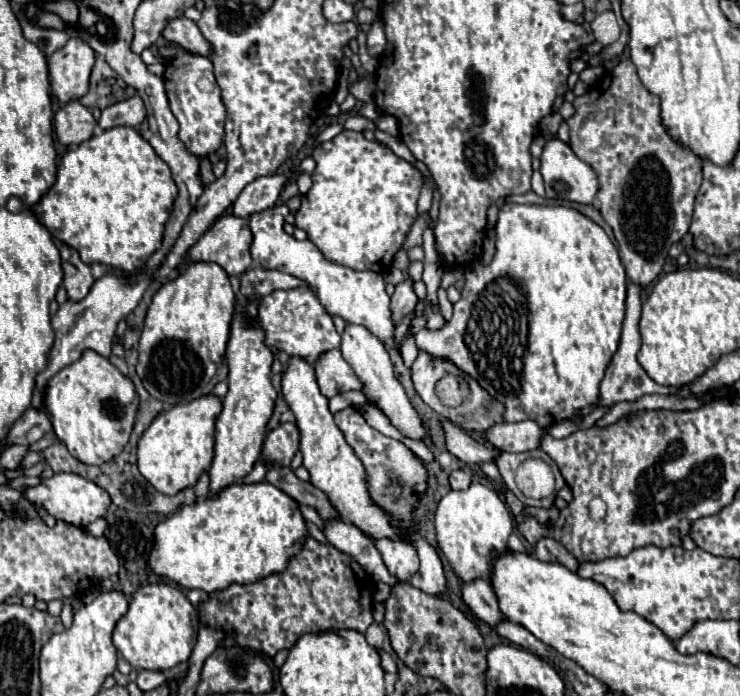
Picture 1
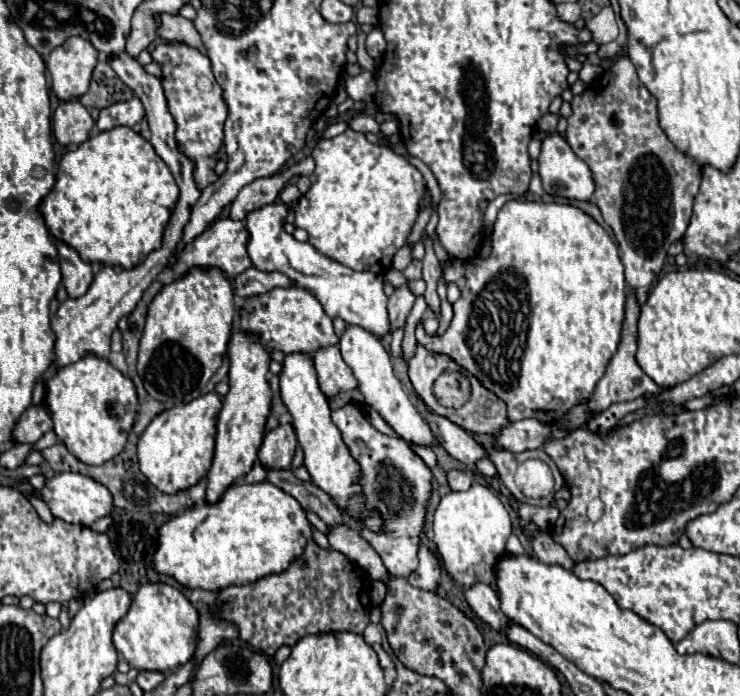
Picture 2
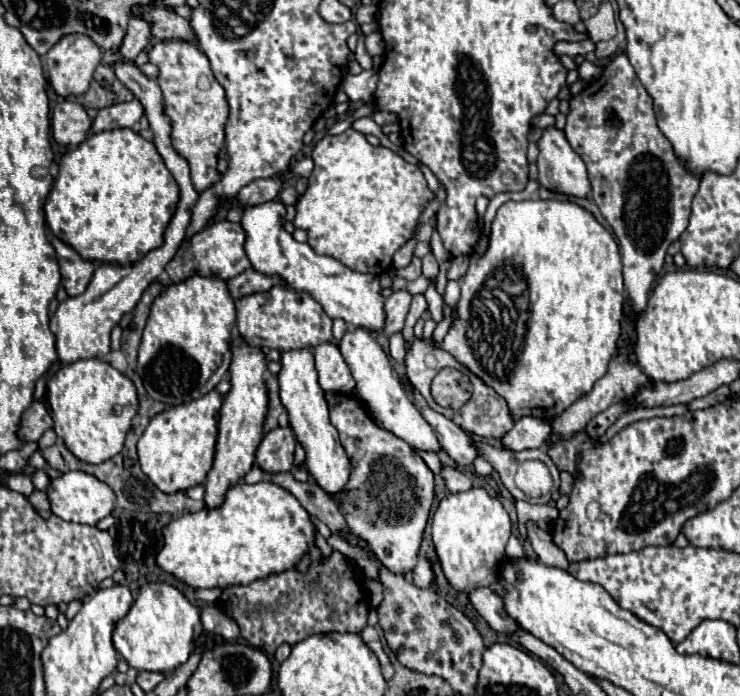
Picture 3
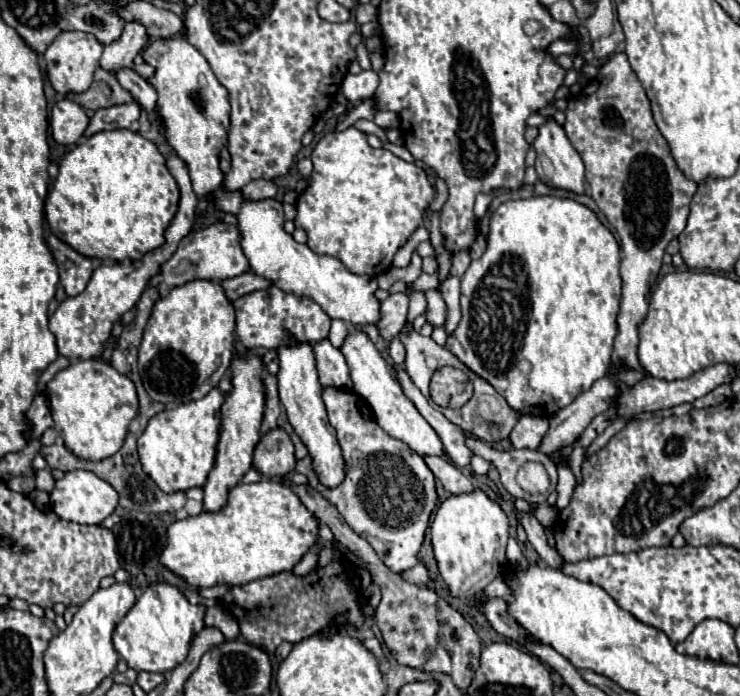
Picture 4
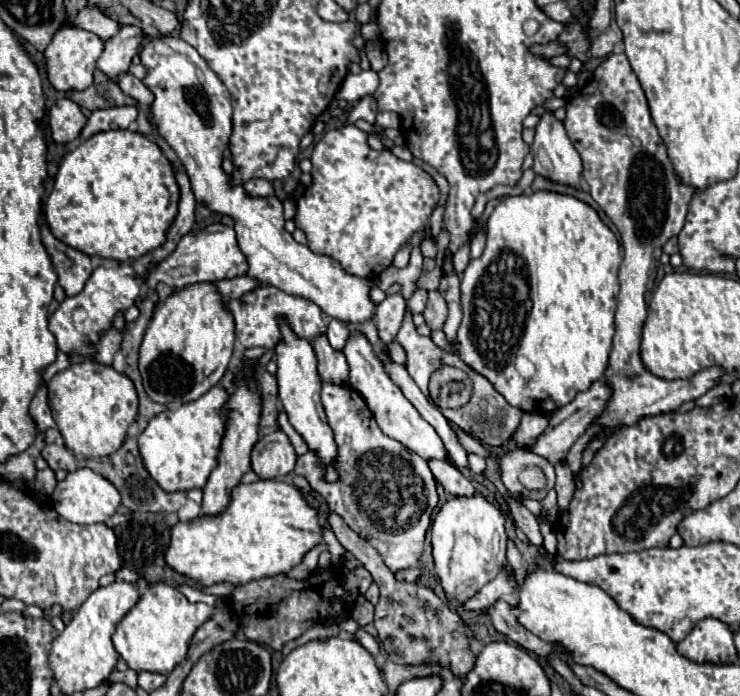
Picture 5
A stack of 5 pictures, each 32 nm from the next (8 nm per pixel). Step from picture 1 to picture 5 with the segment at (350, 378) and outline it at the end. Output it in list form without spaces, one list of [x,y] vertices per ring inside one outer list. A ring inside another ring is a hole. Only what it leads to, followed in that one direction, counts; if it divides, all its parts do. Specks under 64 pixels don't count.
[[[320,334],[320,338],[314,338],[312,346],[316,350],[320,378],[334,384],[348,384],[348,364],[344,360],[344,354],[334,352],[324,334]]]

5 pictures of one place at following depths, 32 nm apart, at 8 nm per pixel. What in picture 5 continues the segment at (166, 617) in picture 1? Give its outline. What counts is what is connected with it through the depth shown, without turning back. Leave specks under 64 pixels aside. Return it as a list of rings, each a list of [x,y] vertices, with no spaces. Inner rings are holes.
[[[158,582],[150,586],[142,594],[140,602],[122,618],[122,622],[116,626],[112,642],[132,670],[170,674],[186,656],[192,634],[212,616],[212,612],[212,606],[204,602],[190,602],[170,584]]]

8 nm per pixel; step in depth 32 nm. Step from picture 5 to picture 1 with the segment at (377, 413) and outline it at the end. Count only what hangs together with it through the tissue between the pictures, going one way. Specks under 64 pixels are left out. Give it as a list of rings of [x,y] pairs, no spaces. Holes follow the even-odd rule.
[[[348,324],[344,334],[342,334],[340,350],[342,350],[344,360],[352,366],[352,370],[358,376],[358,380],[362,382],[362,394],[366,396],[366,400],[372,406],[376,406],[390,420],[390,424],[400,430],[400,434],[404,434],[406,438],[414,438],[414,440],[426,440],[428,438],[428,428],[420,420],[420,416],[414,410],[414,406],[410,404],[402,384],[394,376],[392,362],[390,362],[390,356],[386,352],[384,344],[370,330],[366,330],[364,326]]]

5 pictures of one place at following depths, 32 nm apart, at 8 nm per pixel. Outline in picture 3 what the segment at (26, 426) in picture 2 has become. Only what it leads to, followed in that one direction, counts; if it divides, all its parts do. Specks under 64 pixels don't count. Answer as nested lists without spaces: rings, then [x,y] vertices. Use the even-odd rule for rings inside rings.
[[[34,400],[32,406],[22,414],[22,424],[18,436],[24,442],[36,442],[48,428],[52,428],[52,418],[42,400]]]

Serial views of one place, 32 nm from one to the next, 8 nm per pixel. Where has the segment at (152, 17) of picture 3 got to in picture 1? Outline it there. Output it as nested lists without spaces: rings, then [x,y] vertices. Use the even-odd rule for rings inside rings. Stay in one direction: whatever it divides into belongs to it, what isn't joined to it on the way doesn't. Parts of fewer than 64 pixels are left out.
[[[178,16],[178,18],[172,18],[166,22],[166,28],[162,30],[162,36],[168,40],[168,42],[174,42],[194,54],[202,54],[202,56],[210,56],[210,46],[208,42],[204,40],[202,32],[198,30],[196,22],[184,18],[184,16]]]

